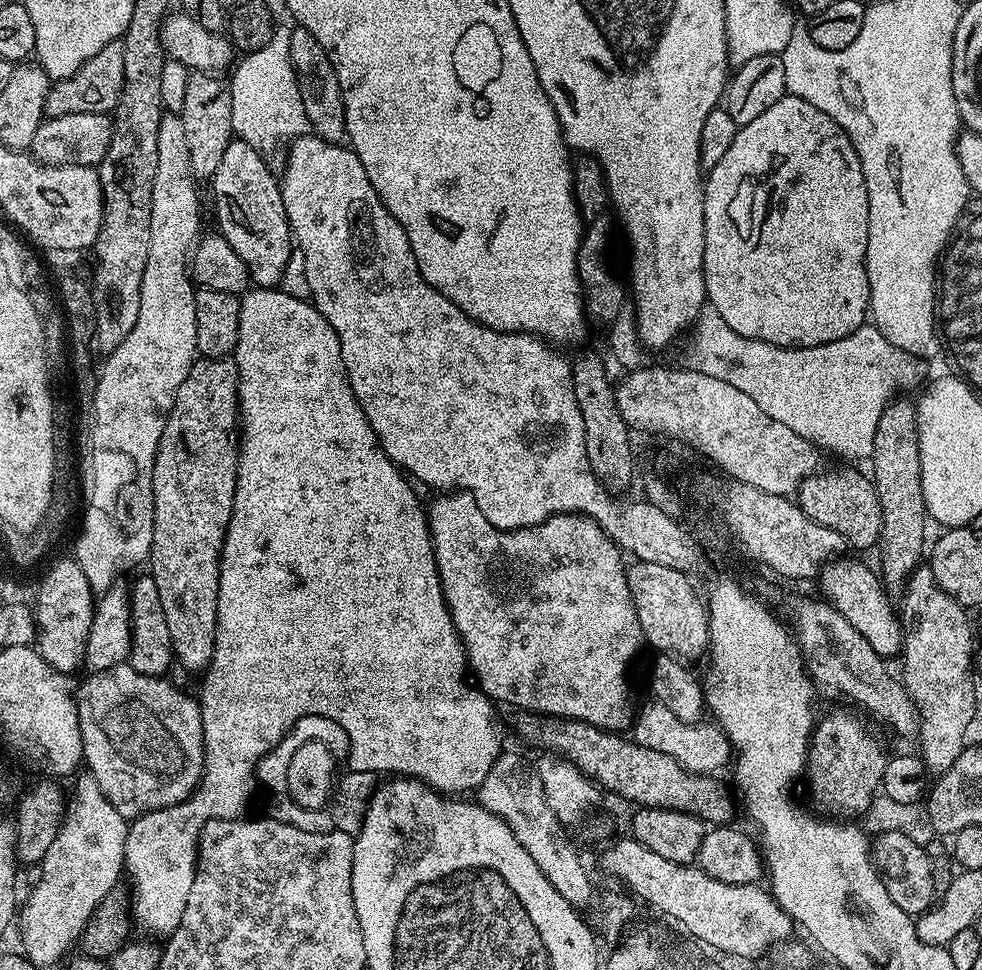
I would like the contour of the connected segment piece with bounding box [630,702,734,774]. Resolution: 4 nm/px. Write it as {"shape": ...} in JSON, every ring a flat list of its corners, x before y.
{"shape":[[659,702,651,703,646,705,641,712,639,709,638,715,631,725,631,728,633,727,632,733,630,733,632,740,642,747,666,754,687,772,716,774,719,768,727,769,729,767,734,756,732,743,728,741,728,737,720,731,715,723,687,724,680,718,674,718,674,714,670,714,670,710,666,710,666,706,662,706]]}

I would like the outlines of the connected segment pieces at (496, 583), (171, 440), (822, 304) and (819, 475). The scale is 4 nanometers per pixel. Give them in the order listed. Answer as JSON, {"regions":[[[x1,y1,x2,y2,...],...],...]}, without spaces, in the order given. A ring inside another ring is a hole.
{"regions":[[[452,490,447,494,437,496,440,497,432,505,429,503,426,511,436,565,440,571,440,585,444,591,444,600,448,603,448,612,452,616,456,632,464,643,464,653,468,655,471,675,480,691,497,705,513,704,514,707,521,708,519,711,524,714,543,714,548,718,585,720,587,724,592,724,595,728,617,734,623,733,634,716,632,700,628,697,628,667,635,662,636,655,640,652,640,644,642,648,645,638,642,634,642,626,638,622,638,614,634,610,634,602,630,598,626,560,619,546,605,534,602,526,598,526,598,522,578,512,563,512,529,528,515,528,512,532,502,532,490,522,486,522,486,514,478,510,478,502,470,493]],[[197,359,186,382,178,386,174,406,166,418,152,467,154,494,154,530,150,553,150,574,158,585,162,614,170,630,172,655,188,672,203,673,216,653,216,615,220,589,220,551,232,517,236,475,238,474,238,421,240,420,240,387,235,359]],[[785,94,770,110,758,114,754,122,739,125,734,134,734,143,726,150,718,166,707,169,704,182,704,291,707,303,726,321,734,334,742,334,751,340,761,340,779,348,813,348,826,342,838,342,846,338,869,315,868,275,864,255,868,245,868,195,862,178,862,162,850,142,850,138,818,106,810,106,797,96]],[[844,467,848,468,840,468,837,472,815,472,800,483,794,493,794,499,805,514,814,518,814,522,826,526,826,530,842,534,842,538,853,549,875,549,879,545,882,530,882,506,878,502,876,487,865,473,863,476,852,469,855,467]]]}

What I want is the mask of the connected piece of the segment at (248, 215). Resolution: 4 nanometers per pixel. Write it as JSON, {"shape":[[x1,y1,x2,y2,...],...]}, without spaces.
{"shape":[[233,138,222,150,222,162,210,181,212,200,216,203,216,224,219,235,234,246,234,254,246,262,248,279,258,288,276,288,280,271,294,256,292,227,286,218,277,173,268,169,260,149,239,138]]}

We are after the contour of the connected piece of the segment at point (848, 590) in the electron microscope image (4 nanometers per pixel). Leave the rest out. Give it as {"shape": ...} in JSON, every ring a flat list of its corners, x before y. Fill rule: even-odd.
{"shape":[[837,558,821,568,818,583,824,591,823,599,836,607,838,614,842,614,842,618,846,618,846,622,850,622,850,626,854,626,854,630,858,630,858,634,874,646,878,655,891,658,902,648,901,619,897,609,888,601,889,593,879,575,873,569,871,572,866,565,848,559]]}

